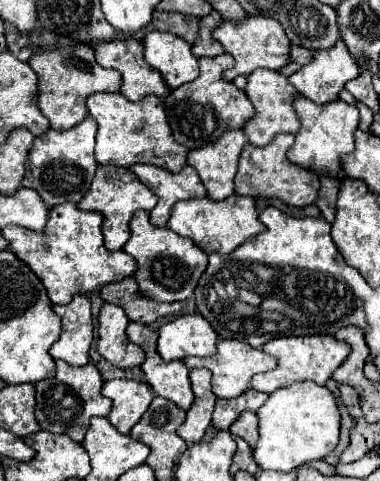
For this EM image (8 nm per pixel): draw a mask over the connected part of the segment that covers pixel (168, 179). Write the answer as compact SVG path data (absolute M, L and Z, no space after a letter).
M135 165L131 169L159 197L159 203L149 213L151 223L155 227L167 227L171 209L177 201L207 195L205 185L201 183L197 171L193 171L193 167L189 167L189 165L179 173L169 173L161 167L155 167L155 165Z

